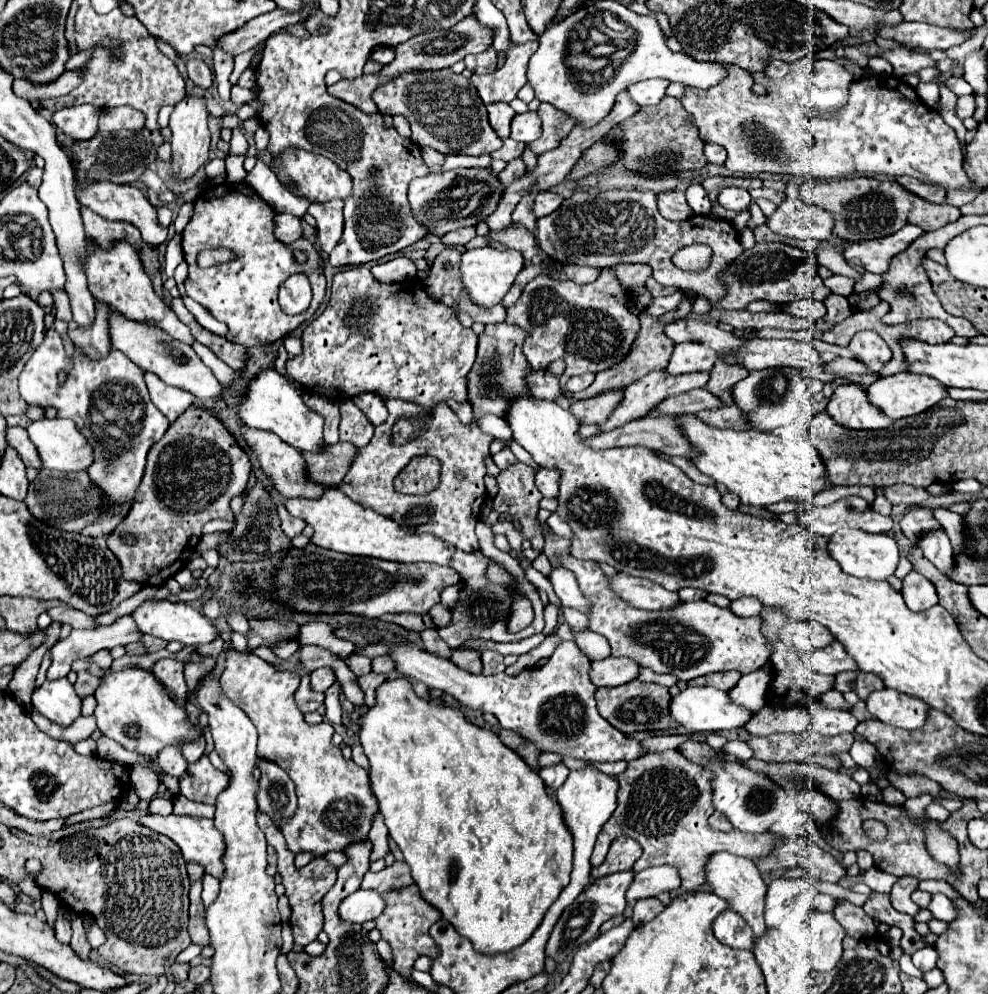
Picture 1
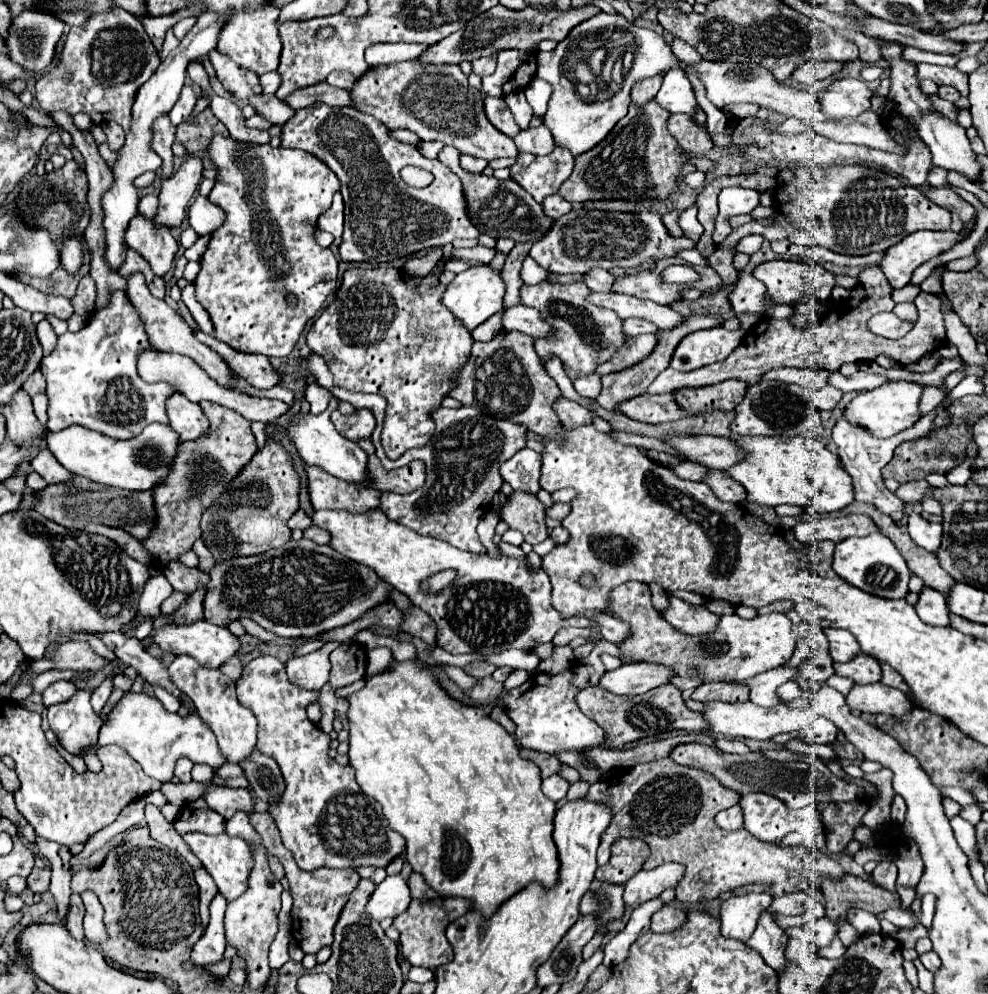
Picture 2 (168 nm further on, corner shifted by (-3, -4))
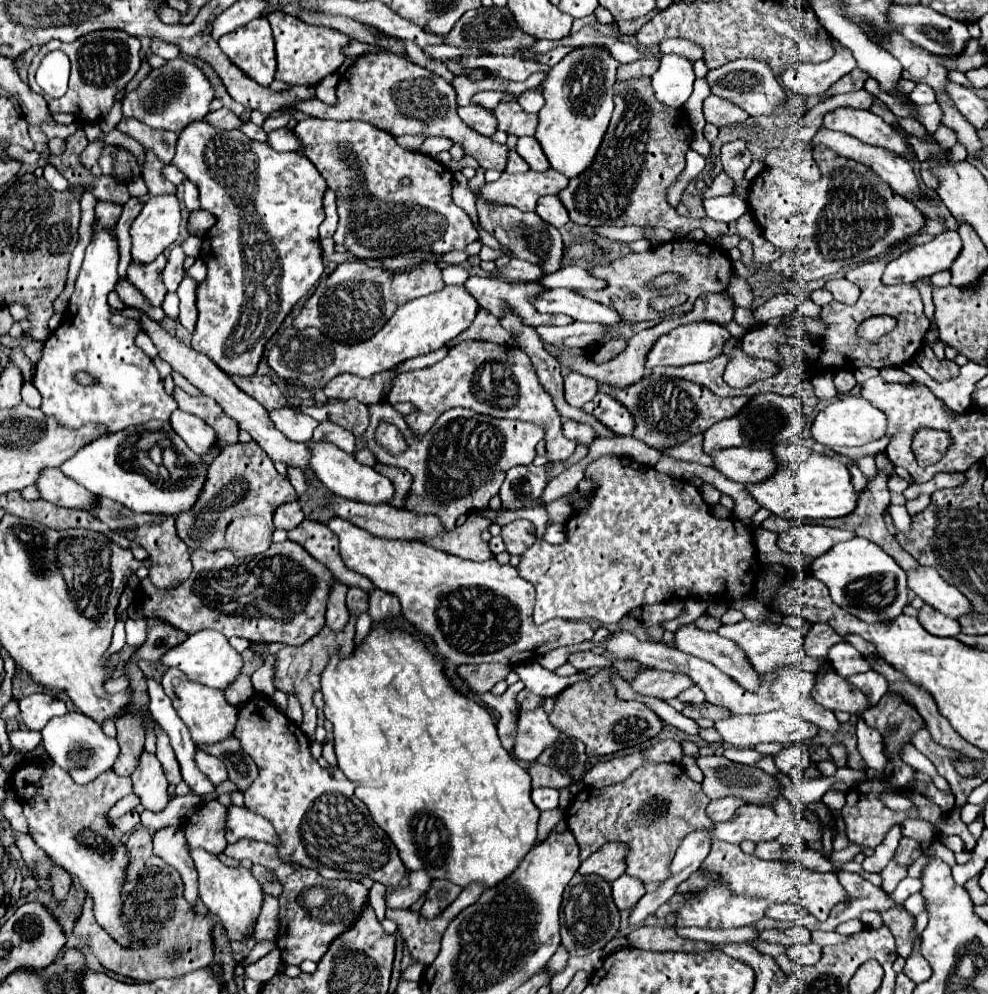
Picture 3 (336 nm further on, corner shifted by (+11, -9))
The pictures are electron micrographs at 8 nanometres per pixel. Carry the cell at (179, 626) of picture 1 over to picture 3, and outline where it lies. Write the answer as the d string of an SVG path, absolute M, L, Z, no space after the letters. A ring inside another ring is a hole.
M200 631L200 633L190 635L176 649L170 649L162 657L162 663L166 667L176 667L176 669L184 671L192 681L198 681L202 685L208 685L208 687L214 687L220 691L224 691L228 685L232 685L236 681L236 677L240 675L240 669L242 669L240 653L236 653L230 647L228 639L218 631Z

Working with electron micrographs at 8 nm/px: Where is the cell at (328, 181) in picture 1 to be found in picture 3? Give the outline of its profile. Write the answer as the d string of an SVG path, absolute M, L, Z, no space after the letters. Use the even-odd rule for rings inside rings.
M208 121L192 123L192 125L188 125L188 129L184 129L178 135L176 155L174 155L172 163L200 189L202 207L216 217L214 227L208 229L208 233L204 237L204 243L202 243L202 255L200 257L208 265L208 277L206 277L206 281L202 281L198 285L198 293L196 293L196 297L198 297L198 301L196 301L196 305L198 305L198 323L196 323L194 337L192 337L192 349L196 349L198 353L204 353L210 361L214 361L230 377L232 375L240 375L240 377L254 375L256 367L258 367L258 361L264 353L266 341L276 333L276 329L280 327L284 317L290 313L290 309L300 301L300 297L304 297L316 285L316 281L320 279L320 275L324 271L322 249L320 249L320 239L318 239L318 227L326 217L324 207L322 207L322 197L324 197L324 191L328 189L328 185L326 185L324 177L320 177L318 169L312 165L312 161L306 155L302 155L302 153L278 153L268 143L258 143L258 141L248 139L240 129L224 131L224 129L218 129L218 127L210 125Z

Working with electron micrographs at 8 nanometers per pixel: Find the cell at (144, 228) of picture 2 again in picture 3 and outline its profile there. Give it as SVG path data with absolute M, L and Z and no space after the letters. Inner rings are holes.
M158 257L152 265L132 265L128 267L128 281L150 301L150 305L160 307L166 297L166 287L162 283L162 271L166 267L166 257Z

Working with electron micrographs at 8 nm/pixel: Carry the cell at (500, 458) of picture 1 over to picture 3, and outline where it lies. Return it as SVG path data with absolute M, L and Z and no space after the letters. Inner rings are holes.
M518 465L506 473L500 487L500 499L506 509L522 509L524 505L536 505L548 485L544 467Z

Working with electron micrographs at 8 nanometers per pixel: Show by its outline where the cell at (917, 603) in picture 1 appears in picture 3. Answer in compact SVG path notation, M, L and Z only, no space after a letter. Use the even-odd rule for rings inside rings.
M924 605L920 609L918 621L928 633L938 635L938 637L956 637L960 633L960 623L956 619L942 615L940 611L932 609L930 605Z

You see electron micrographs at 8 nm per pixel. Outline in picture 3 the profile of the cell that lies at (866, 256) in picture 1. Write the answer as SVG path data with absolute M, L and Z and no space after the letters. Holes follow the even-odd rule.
M944 231L940 233L934 241L926 243L926 245L916 245L912 247L910 251L902 253L900 259L894 259L886 271L884 271L884 283L886 285L896 285L896 283L914 283L914 281L920 281L924 277L930 277L934 273L940 273L940 271L950 271L954 259L958 257L958 253L962 251L962 239L956 231Z

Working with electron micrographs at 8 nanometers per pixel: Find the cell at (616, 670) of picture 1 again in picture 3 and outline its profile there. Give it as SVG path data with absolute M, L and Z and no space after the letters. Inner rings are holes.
M644 671L632 683L632 689L640 695L656 697L662 701L678 697L682 691L694 685L694 681L684 673L668 673L668 671Z

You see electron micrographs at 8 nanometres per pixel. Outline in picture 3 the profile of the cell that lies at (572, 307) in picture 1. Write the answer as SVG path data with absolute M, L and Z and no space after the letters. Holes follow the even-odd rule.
M470 277L466 281L466 289L474 295L478 305L488 309L494 317L504 317L506 311L512 311L522 319L524 325L533 328L564 326L572 321L568 315L542 315L532 309L528 293L536 293L536 289L540 289L538 283L508 283L486 277Z

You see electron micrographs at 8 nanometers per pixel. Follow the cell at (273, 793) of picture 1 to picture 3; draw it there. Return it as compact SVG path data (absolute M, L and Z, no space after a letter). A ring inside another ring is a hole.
M234 735L212 745L198 745L198 749L222 759L228 769L230 781L236 783L240 791L248 789L248 785L252 785L252 781L258 777L256 763L252 761L252 757L248 757L248 753L244 753L244 749L240 747L240 741Z

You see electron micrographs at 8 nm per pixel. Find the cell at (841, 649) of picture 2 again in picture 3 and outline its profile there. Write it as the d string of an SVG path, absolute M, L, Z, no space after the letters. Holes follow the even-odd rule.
M846 641L834 645L828 653L828 659L830 659L832 669L836 669L836 673L840 673L842 677L850 677L850 675L856 675L856 673L866 673L866 671L872 669L868 659Z

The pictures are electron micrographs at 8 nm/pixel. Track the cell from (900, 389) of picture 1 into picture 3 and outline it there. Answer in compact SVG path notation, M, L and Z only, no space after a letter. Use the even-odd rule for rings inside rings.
M842 397L830 403L824 411L820 411L812 423L810 435L814 441L828 447L862 447L870 441L876 441L886 431L886 417L876 407L868 405L862 397Z

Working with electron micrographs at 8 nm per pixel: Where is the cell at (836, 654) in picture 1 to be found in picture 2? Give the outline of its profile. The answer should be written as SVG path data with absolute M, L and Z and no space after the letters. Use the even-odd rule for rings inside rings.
M858 654L846 664L836 662L834 672L838 676L846 676L846 678L854 680L856 684L872 684L872 682L878 682L880 664L876 660L870 660L870 656L866 656L866 654Z

